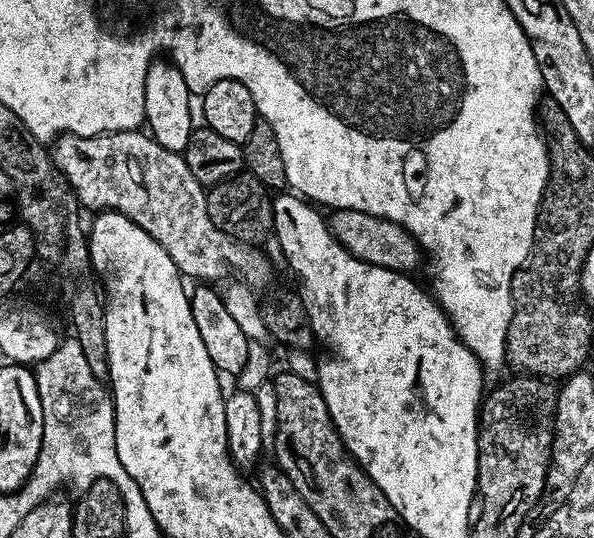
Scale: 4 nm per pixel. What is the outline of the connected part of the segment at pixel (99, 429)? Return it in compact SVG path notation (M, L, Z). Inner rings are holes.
M73 338L64 339L42 360L34 369L35 381L37 382L37 394L41 394L41 410L43 411L43 441L41 442L41 454L33 466L31 476L18 493L20 509L26 510L35 508L43 503L58 490L62 484L68 484L75 491L81 494L93 482L108 480L113 482L121 490L121 498L125 506L125 514L131 518L135 512L145 522L151 520L149 506L145 502L145 494L141 494L141 486L129 478L125 466L121 466L121 458L117 458L117 442L115 441L115 401L104 381L98 380L89 370L89 362L85 362L85 354L81 350L81 342Z

